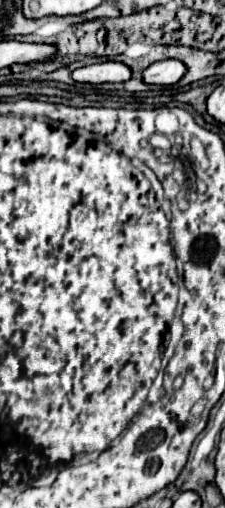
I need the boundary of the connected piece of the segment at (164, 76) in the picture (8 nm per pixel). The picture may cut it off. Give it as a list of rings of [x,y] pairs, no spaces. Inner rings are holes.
[[[164,59],[164,61],[158,61],[158,63],[150,65],[144,71],[142,77],[144,77],[146,83],[174,85],[186,75],[186,71],[188,71],[188,67],[182,61],[178,61],[178,59]]]

